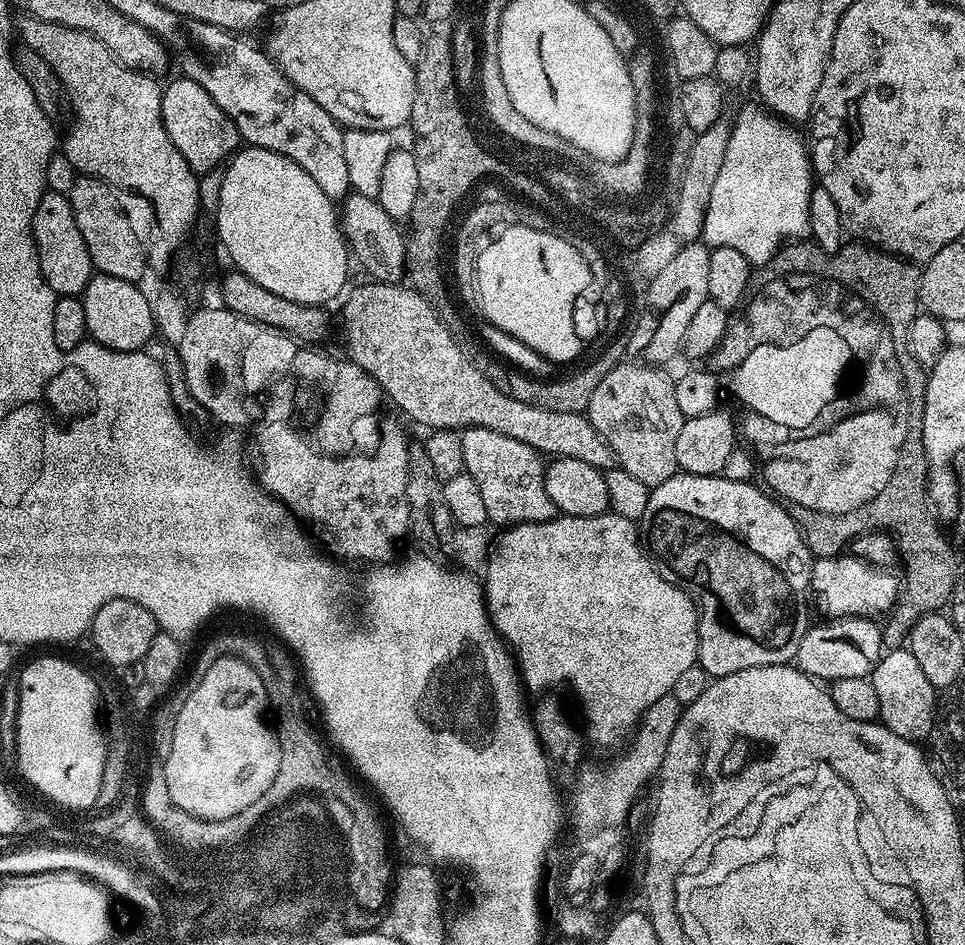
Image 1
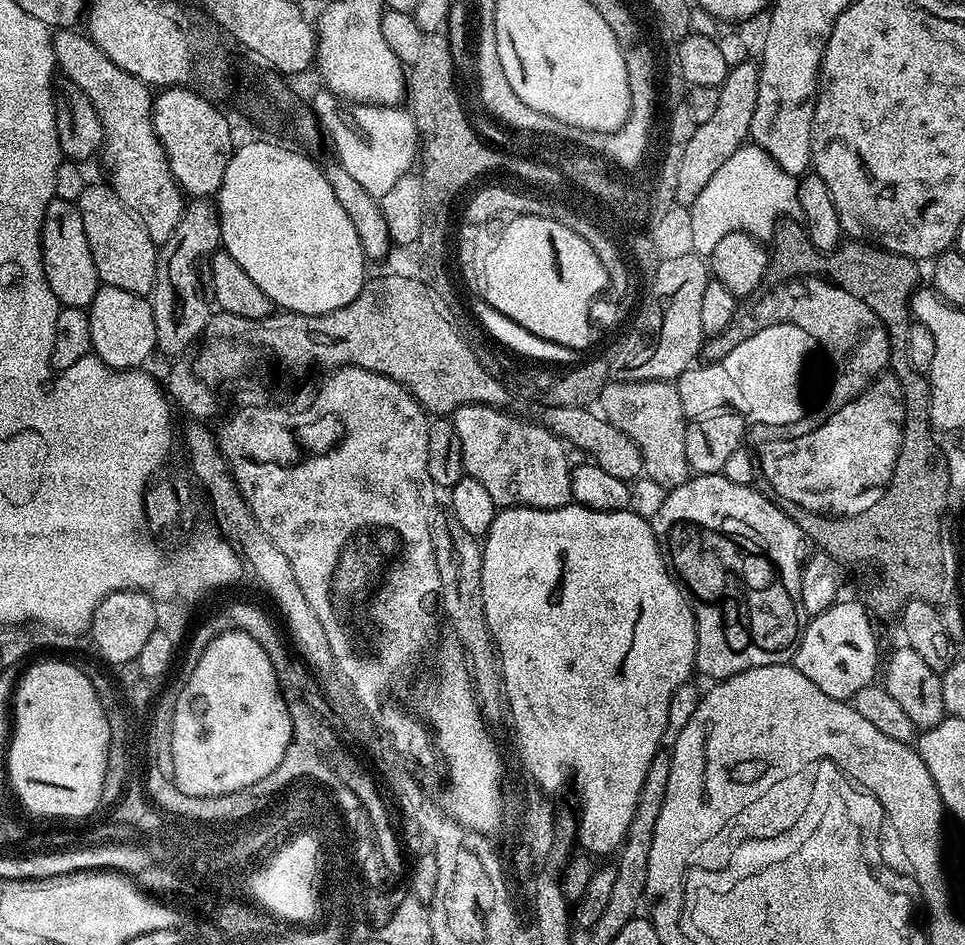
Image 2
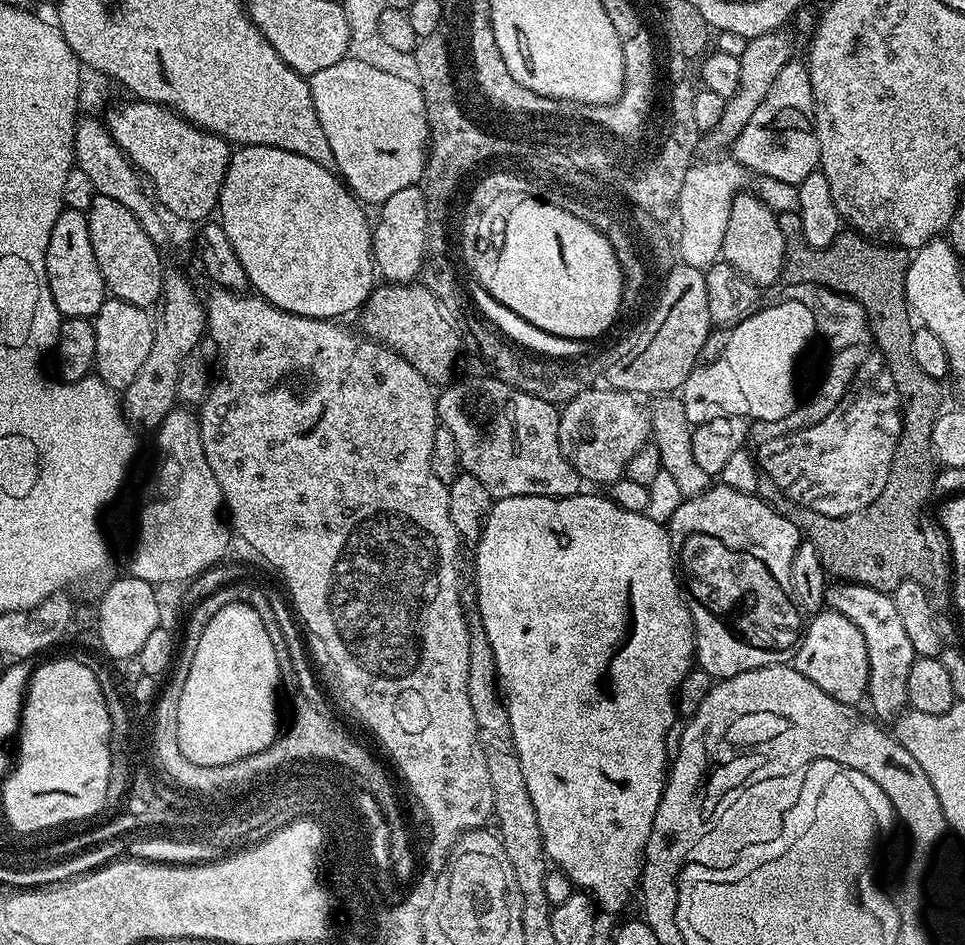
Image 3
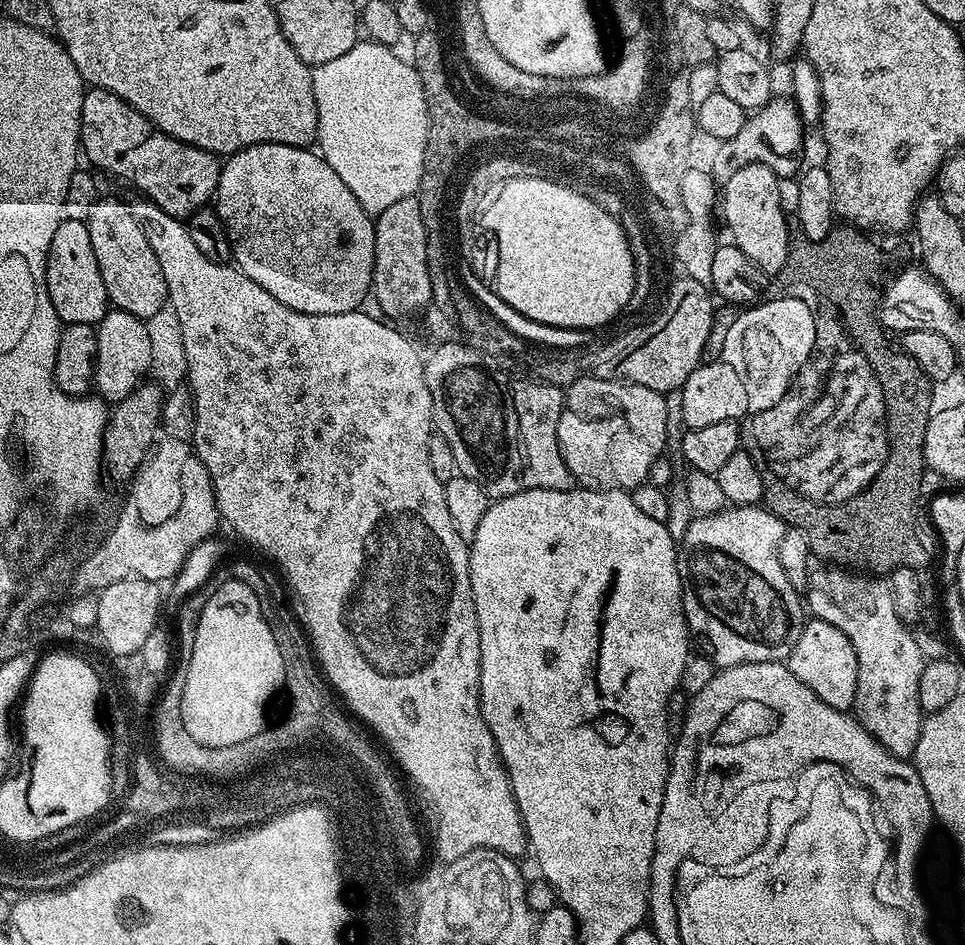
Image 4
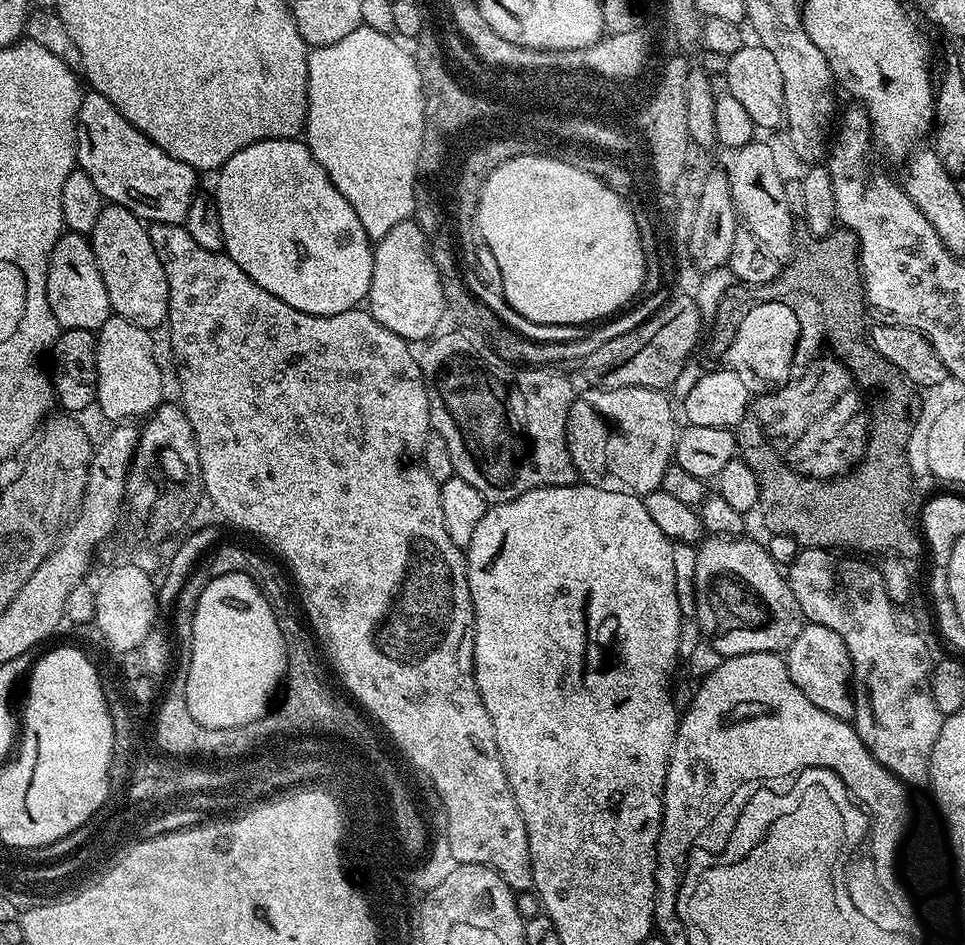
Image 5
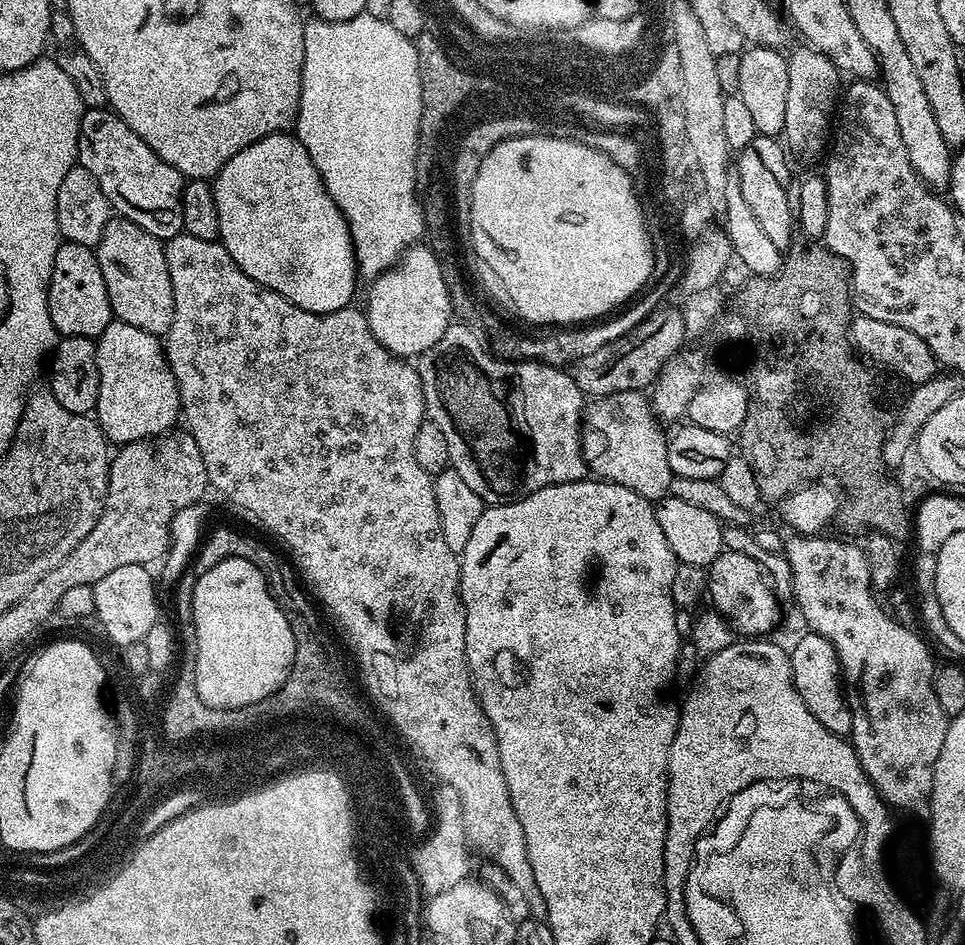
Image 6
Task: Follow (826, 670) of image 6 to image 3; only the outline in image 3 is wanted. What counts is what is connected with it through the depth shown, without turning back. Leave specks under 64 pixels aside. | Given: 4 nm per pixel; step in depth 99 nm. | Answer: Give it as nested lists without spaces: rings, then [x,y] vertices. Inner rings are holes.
[[[821,610],[809,620],[812,621],[809,624],[807,621],[800,637],[794,657],[794,666],[802,675],[810,678],[810,682],[814,682],[814,686],[818,686],[818,690],[826,690],[826,694],[830,694],[830,698],[843,704],[859,705],[859,700],[865,699],[868,690],[868,659],[866,658],[866,642],[862,639],[862,632],[854,626],[854,622],[850,622],[850,618],[831,610]]]

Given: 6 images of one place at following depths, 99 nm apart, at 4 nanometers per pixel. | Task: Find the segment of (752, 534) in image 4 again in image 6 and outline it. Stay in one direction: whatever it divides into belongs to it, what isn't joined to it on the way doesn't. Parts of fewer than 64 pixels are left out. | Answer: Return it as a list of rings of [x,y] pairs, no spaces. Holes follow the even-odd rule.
[[[723,551],[707,569],[707,599],[712,599],[711,607],[719,612],[728,621],[729,628],[733,633],[744,638],[764,638],[769,635],[768,631],[776,624],[776,619],[780,616],[781,601],[777,599],[772,591],[765,572],[754,558],[747,557],[746,554],[738,552]]]

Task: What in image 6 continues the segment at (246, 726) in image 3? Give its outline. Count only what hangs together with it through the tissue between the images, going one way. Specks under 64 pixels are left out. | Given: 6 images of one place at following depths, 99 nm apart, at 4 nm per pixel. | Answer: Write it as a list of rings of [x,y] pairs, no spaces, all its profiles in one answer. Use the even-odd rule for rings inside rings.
[[[226,558],[218,562],[206,574],[197,577],[193,592],[192,622],[200,628],[200,666],[201,691],[197,695],[203,704],[229,708],[245,708],[254,702],[262,702],[270,696],[272,681],[282,678],[284,672],[292,669],[295,654],[290,651],[293,642],[288,633],[291,628],[287,614],[280,609],[279,602],[268,590],[268,581],[262,570],[246,558]]]

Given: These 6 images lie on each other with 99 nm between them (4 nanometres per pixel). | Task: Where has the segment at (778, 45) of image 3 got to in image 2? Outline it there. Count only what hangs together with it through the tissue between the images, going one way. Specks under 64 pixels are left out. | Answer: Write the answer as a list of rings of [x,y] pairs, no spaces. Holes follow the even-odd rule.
[[[751,59],[738,66],[729,68],[718,94],[718,107],[711,118],[698,124],[694,138],[687,143],[686,154],[679,166],[676,203],[680,206],[691,206],[702,194],[706,182],[718,174],[718,170],[726,163],[726,158],[734,154],[749,139],[751,118],[757,105],[760,69]]]

